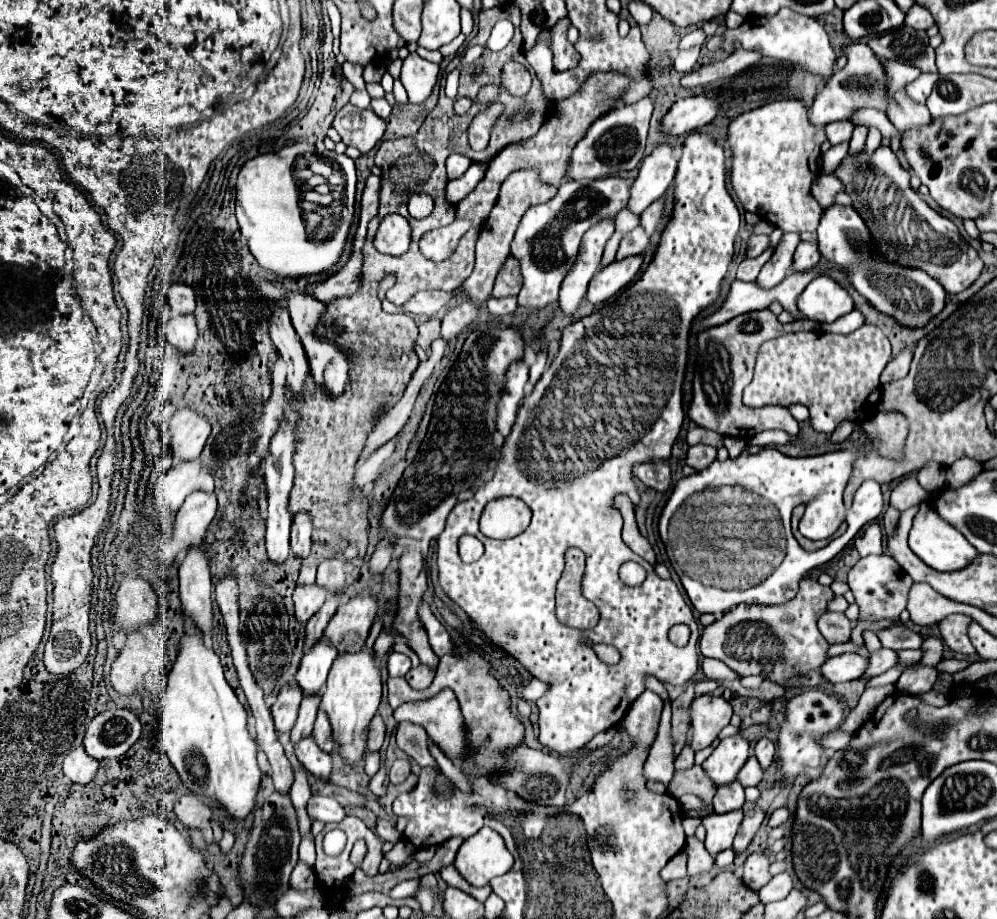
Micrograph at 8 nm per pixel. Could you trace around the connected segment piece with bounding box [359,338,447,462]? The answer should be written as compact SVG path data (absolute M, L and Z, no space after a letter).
M445 338L433 340L433 344L431 344L431 356L425 362L419 362L417 370L413 372L413 376L411 376L411 380L409 380L409 384L407 384L407 388L403 392L403 398L395 406L387 408L385 412L381 412L377 416L377 422L375 422L375 426L373 426L367 442L365 442L365 448L363 448L361 456L359 456L359 462L367 460L377 448L381 448L393 436L397 436L397 432L405 426L405 422L409 420L409 414L413 410L417 394L419 394L423 382L431 376L433 366L443 358L445 346L447 346Z

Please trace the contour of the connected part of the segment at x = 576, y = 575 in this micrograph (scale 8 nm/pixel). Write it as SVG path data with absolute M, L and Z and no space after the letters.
M567 548L565 570L557 582L557 618L561 624L587 630L599 622L599 610L581 596L581 576L585 554L579 548Z

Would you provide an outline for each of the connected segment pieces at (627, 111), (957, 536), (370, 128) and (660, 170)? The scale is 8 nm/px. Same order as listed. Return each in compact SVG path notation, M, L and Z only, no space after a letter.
M643 98L631 106L615 108L595 120L587 134L579 140L579 144L573 148L571 154L571 168L567 168L567 176L571 180L595 180L599 176L617 176L621 172L635 170L639 162L643 160L643 150L645 150L645 138L647 138L647 128L653 112L653 102L651 98Z
M925 498L919 504L919 512L915 514L913 520L913 528L909 532L909 548L931 568L941 570L941 572L951 572L951 570L961 570L965 568L975 556L975 548L965 540L965 536L961 532L957 532L955 526L947 524L937 512L935 508L931 508L931 500Z
M345 104L337 112L333 128L347 146L355 146L359 152L367 154L381 140L385 120L381 120L373 110L359 110L353 108L353 104Z
M667 144L657 146L639 168L639 174L631 186L631 200L627 202L627 210L641 214L649 204L659 200L673 182L675 170L677 160L673 158L671 148Z

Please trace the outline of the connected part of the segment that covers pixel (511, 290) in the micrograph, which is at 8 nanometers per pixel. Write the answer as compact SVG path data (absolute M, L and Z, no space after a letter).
M507 256L507 262L501 264L501 270L495 278L495 288L493 296L503 298L503 296L517 296L521 290L521 274L519 274L519 260L513 256Z

